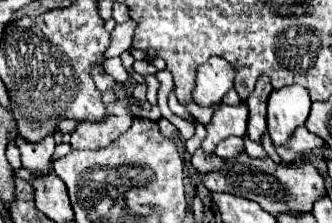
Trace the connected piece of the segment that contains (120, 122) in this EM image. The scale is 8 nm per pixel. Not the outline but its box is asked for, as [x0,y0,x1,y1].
[69,96,151,150]

